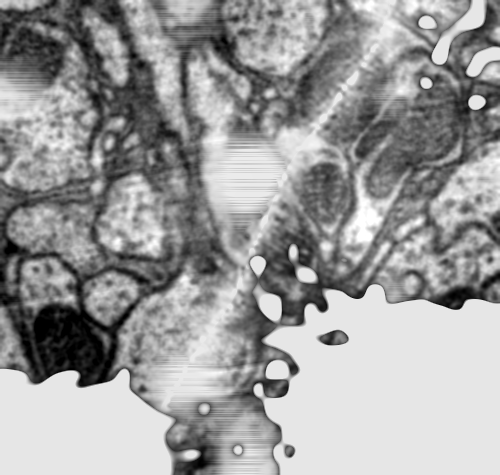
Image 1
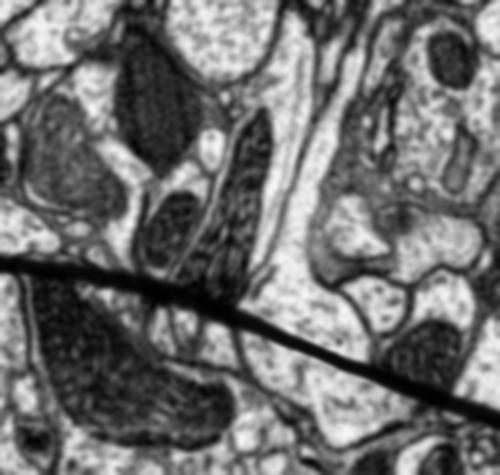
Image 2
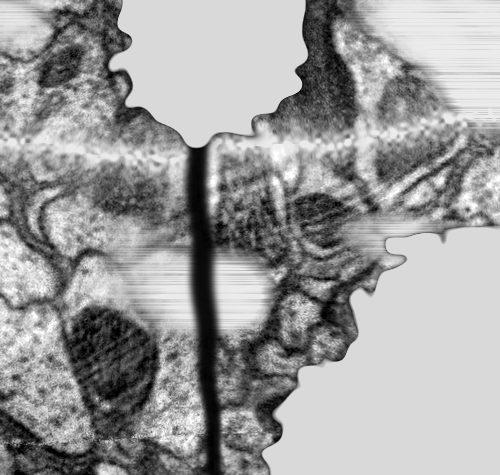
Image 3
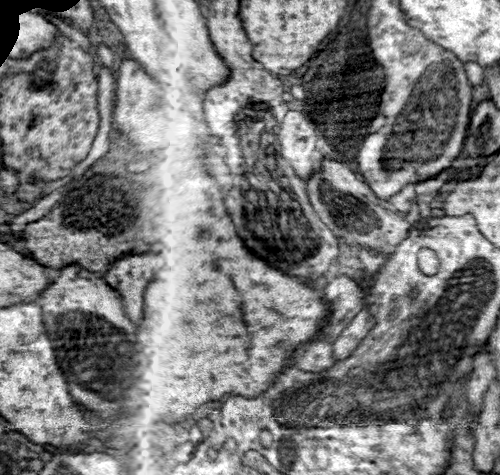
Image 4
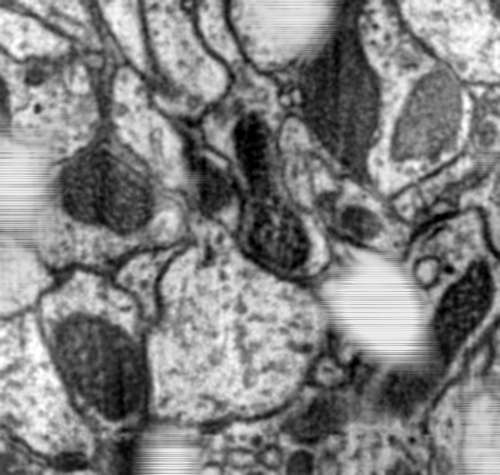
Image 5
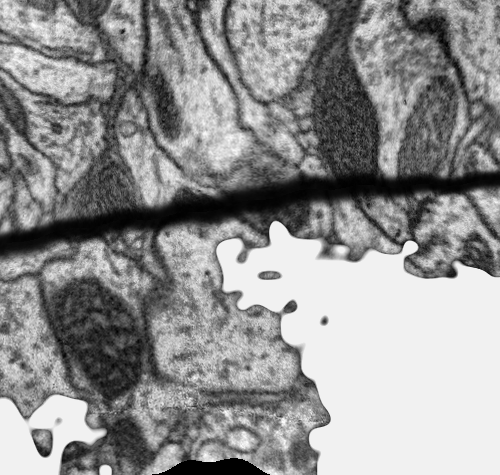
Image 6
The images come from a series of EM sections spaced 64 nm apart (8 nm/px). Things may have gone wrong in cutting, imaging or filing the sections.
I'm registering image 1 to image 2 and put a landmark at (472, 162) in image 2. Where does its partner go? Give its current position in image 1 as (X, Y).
(12, 158)

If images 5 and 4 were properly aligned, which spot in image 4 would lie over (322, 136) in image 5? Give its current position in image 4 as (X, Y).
(323, 131)

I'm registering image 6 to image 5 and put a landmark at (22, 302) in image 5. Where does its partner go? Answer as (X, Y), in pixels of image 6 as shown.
(23, 261)

